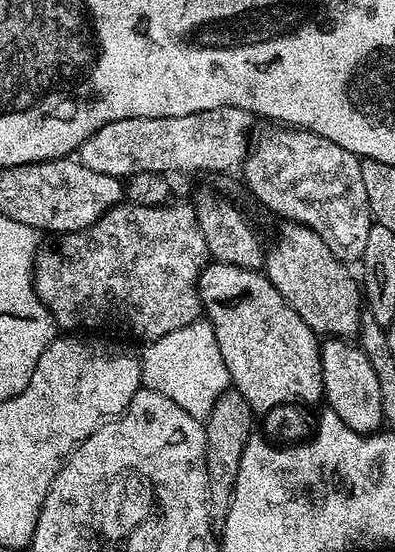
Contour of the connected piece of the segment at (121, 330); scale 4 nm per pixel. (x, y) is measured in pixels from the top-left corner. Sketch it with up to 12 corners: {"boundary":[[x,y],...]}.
{"boundary":[[120,202],[35,253],[63,330],[200,319],[190,203]]}

